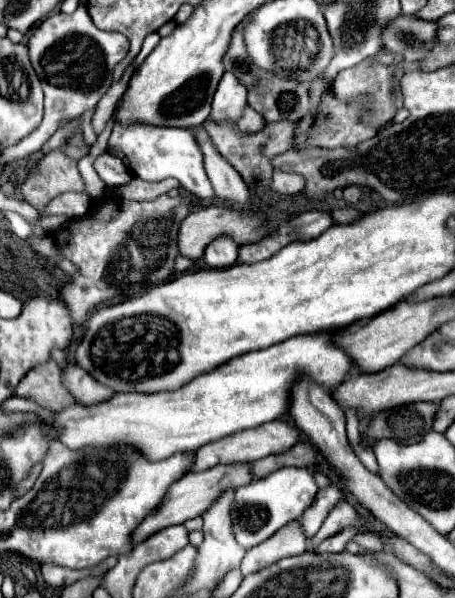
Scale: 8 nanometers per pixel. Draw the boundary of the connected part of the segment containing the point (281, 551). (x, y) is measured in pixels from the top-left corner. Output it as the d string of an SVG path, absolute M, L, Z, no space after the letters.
M288 522L282 530L278 530L278 534L274 534L274 538L268 538L266 542L262 542L262 546L250 548L242 560L240 570L244 576L248 576L282 558L302 554L306 552L306 548L308 540L302 526L298 522Z

